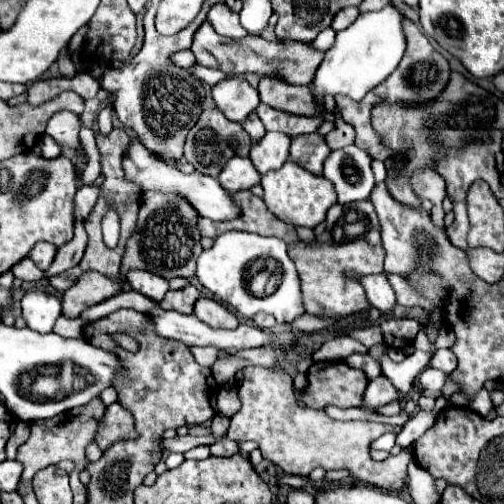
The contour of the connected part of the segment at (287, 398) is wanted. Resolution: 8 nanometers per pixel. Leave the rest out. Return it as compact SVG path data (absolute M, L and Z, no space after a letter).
M259 365L245 369L245 381L239 385L239 397L243 407L231 419L227 437L233 441L257 441L263 457L281 467L285 473L305 477L317 467L327 471L347 469L365 485L375 485L385 491L401 491L405 487L407 465L412 460L407 450L389 456L385 461L373 461L369 457L371 441L392 431L395 426L369 421L335 421L327 417L325 411L297 405L295 391L291 391L291 377Z

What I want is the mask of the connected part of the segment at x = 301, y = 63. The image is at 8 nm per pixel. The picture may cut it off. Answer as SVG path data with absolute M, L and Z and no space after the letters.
M205 21L203 27L197 31L195 41L191 51L197 57L197 63L203 67L213 67L213 69L221 69L225 73L231 75L245 75L245 73L257 73L261 77L279 77L291 85L311 85L315 71L323 59L323 53L313 51L309 45L305 43L297 43L297 41L265 41L261 37L255 35L247 35L243 39L225 39L221 35L217 35L213 31L213 27Z

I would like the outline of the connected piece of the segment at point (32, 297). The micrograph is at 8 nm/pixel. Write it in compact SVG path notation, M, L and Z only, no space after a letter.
M31 289L21 299L21 309L29 329L49 333L53 329L53 323L61 315L61 299L39 289Z

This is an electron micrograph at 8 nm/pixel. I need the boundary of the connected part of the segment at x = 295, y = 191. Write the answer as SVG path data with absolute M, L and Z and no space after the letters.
M287 161L279 171L269 171L261 179L261 185L265 189L263 201L267 203L269 211L277 219L291 225L303 225L313 229L325 221L329 207L337 203L337 199L333 199L333 187L329 187L329 181L325 177L315 177L293 161Z

